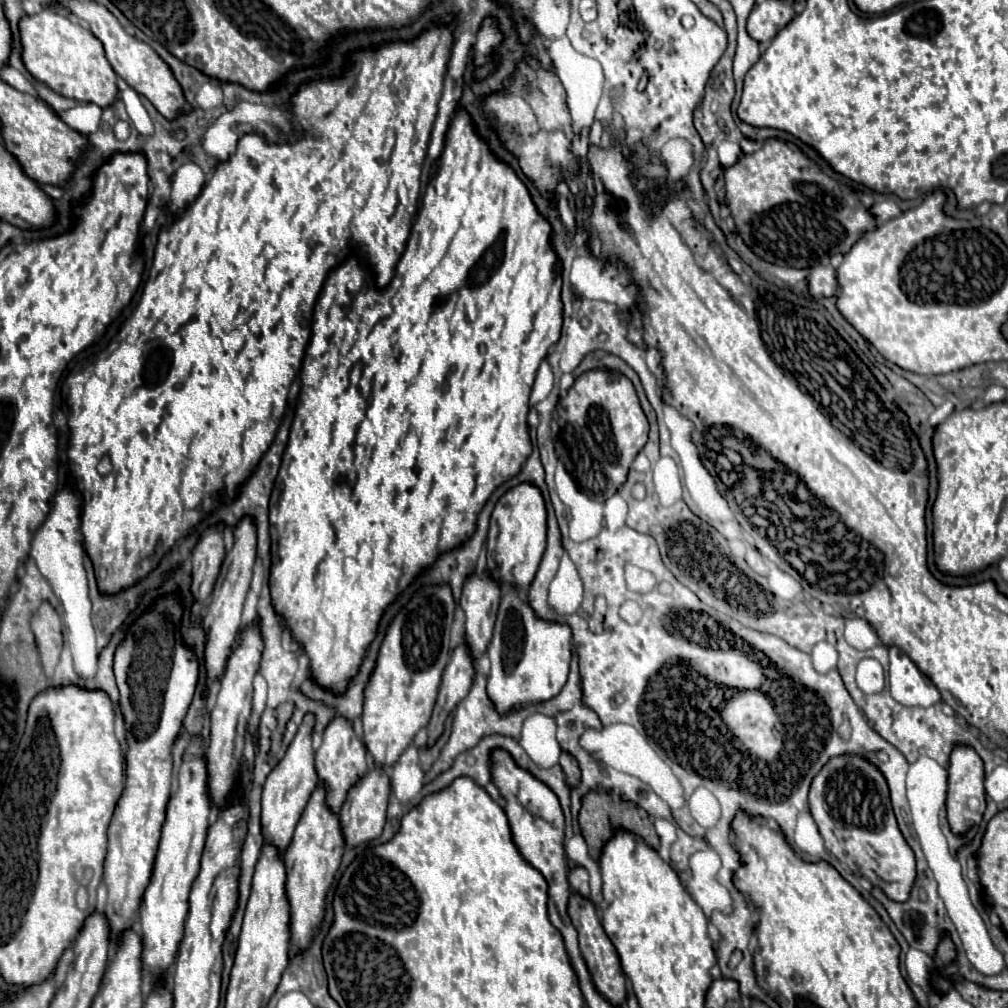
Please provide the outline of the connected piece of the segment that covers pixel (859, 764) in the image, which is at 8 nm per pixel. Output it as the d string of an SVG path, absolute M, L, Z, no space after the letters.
M857 755L833 757L813 779L809 791L809 807L827 851L831 851L841 863L853 869L853 873L867 877L871 885L879 887L891 901L903 903L903 899L907 899L907 895L911 893L911 883L915 883L915 855L897 827L885 777L869 761Z

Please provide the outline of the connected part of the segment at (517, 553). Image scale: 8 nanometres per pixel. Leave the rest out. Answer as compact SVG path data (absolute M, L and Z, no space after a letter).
M519 483L495 503L487 537L487 569L497 581L511 581L517 587L529 587L539 567L547 543L547 507L539 487Z

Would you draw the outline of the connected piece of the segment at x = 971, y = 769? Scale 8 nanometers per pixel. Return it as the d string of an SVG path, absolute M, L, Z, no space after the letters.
M959 745L951 751L947 819L953 833L963 833L971 823L979 823L985 813L985 765L973 747Z

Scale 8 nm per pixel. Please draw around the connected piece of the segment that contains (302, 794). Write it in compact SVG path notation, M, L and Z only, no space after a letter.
M307 713L303 717L303 723L299 725L299 731L297 731L293 743L289 745L285 757L279 761L275 771L271 771L271 775L267 777L267 783L263 787L263 799L261 799L263 835L267 837L269 843L279 847L281 851L289 845L295 825L307 805L307 799L319 783L317 769L315 769L315 749L311 745L313 743L313 727L315 727L315 715Z

